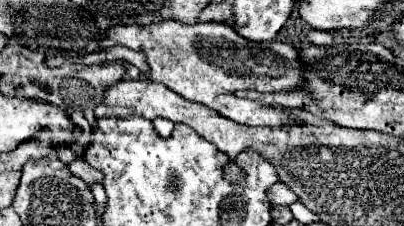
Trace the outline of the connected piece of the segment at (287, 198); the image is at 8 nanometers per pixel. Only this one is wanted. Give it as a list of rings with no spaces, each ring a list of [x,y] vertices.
[[[275,182],[275,184],[267,190],[267,196],[269,196],[271,204],[283,204],[283,206],[287,206],[287,204],[295,202],[295,194],[293,194],[283,182]]]

